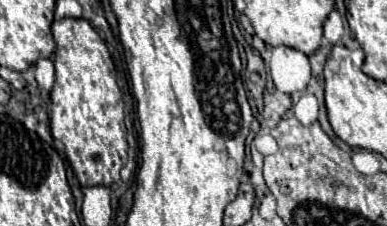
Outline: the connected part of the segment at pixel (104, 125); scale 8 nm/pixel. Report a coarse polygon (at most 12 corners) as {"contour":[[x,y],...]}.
{"contour":[[59,19],[51,133],[83,187],[127,161],[105,41]]}

